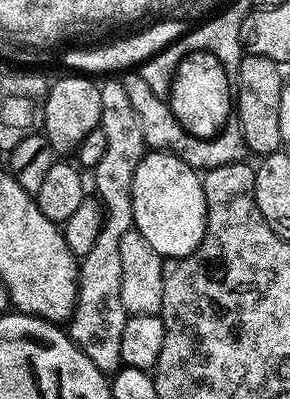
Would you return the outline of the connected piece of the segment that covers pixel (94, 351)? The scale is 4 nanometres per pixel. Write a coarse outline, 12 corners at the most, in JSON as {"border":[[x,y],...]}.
{"border":[[123,82],[100,83],[100,232],[78,263],[68,336],[122,366],[122,257],[146,148]]}

